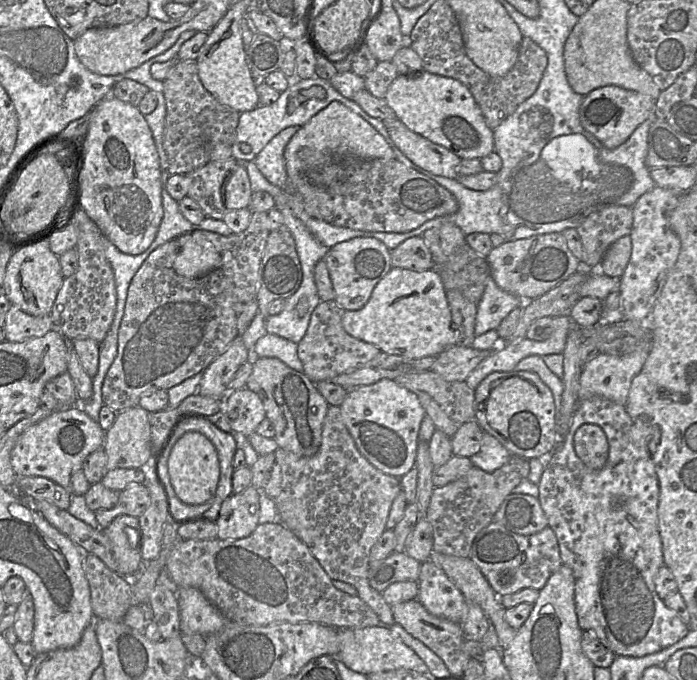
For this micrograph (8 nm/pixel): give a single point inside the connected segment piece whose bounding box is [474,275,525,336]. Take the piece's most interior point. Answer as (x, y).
(495, 304)

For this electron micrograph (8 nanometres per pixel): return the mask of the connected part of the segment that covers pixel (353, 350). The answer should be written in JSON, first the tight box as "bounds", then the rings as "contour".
{"bounds":[297,301,381,383],"contour":[[[320,301],[314,309],[304,337],[297,344],[303,373],[314,383],[333,380],[376,357],[381,351],[375,345],[349,335],[342,326],[344,310],[334,301]]]}

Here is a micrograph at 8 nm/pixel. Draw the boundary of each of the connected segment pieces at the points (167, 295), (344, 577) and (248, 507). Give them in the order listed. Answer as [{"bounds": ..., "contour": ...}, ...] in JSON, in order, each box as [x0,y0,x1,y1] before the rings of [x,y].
[{"bounds":[102,212,270,413],"contour":[[[253,212],[249,226],[241,233],[224,236],[216,232],[202,231],[203,236],[221,255],[219,268],[199,278],[179,275],[174,269],[174,260],[179,248],[178,238],[175,238],[156,248],[131,280],[118,330],[117,355],[102,385],[103,403],[116,413],[137,407],[141,397],[146,394],[158,389],[168,390],[203,372],[238,336],[237,316],[246,303],[256,299],[259,270],[270,233],[268,212]]]},{"bounds":[274,406,402,625],"contour":[[[329,406],[323,423],[321,445],[314,455],[299,456],[282,448],[274,454],[275,462],[281,467],[281,492],[274,499],[281,523],[307,545],[332,580],[355,587],[357,596],[377,614],[380,625],[393,625],[391,606],[382,593],[369,584],[368,569],[370,551],[387,529],[392,503],[402,490],[399,478],[377,469],[359,452],[342,420],[339,406]]]},{"bounds":[216,485,260,540],"contour":[[[250,485],[226,498],[216,519],[217,537],[236,540],[249,536],[259,525],[260,491]]]}]

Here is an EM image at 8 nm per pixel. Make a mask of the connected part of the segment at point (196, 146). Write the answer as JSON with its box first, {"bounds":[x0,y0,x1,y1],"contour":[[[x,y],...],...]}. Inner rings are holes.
{"bounds":[163,60,241,175],"contour":[[[196,60],[178,61],[163,81],[163,93],[166,101],[163,145],[171,175],[189,174],[205,166],[218,144],[233,145],[241,113],[220,103],[205,89]]]}

